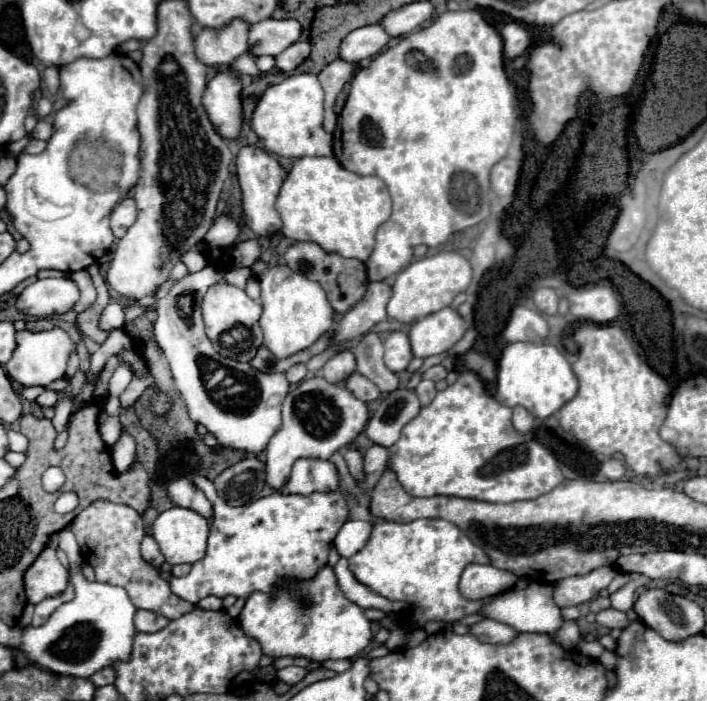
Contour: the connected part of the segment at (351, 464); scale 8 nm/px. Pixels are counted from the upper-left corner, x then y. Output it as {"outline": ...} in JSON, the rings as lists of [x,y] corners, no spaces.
{"outline":[[[350,447],[350,449],[346,451],[344,459],[346,459],[346,463],[348,463],[348,469],[350,469],[352,477],[354,477],[358,483],[362,483],[362,479],[366,477],[366,473],[364,473],[364,465],[362,465],[362,457],[360,457],[360,453],[358,453],[356,449]]]}

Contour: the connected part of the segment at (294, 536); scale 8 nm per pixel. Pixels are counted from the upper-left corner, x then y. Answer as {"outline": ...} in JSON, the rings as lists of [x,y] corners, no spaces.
{"outline":[[[188,471],[186,475],[204,491],[214,507],[206,557],[194,563],[188,575],[170,579],[172,591],[194,605],[208,595],[248,597],[254,591],[274,593],[282,577],[314,577],[326,565],[330,543],[348,519],[348,501],[338,491],[310,493],[306,497],[276,491],[254,503],[230,507],[218,497],[212,481],[196,471]]]}

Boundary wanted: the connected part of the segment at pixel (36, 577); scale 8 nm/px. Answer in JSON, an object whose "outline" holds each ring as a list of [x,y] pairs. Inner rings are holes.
{"outline":[[[46,547],[42,555],[26,569],[24,575],[24,589],[26,597],[30,603],[40,603],[46,597],[60,595],[68,587],[68,571],[66,567],[58,561],[56,551]]]}

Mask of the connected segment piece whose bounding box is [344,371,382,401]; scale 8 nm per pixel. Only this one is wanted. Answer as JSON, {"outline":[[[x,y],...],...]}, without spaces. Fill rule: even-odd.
{"outline":[[[354,371],[354,375],[350,375],[350,379],[346,379],[344,385],[346,385],[346,389],[350,389],[362,401],[374,401],[382,395],[380,389],[372,381],[368,381],[364,375],[360,375],[356,371]]]}

